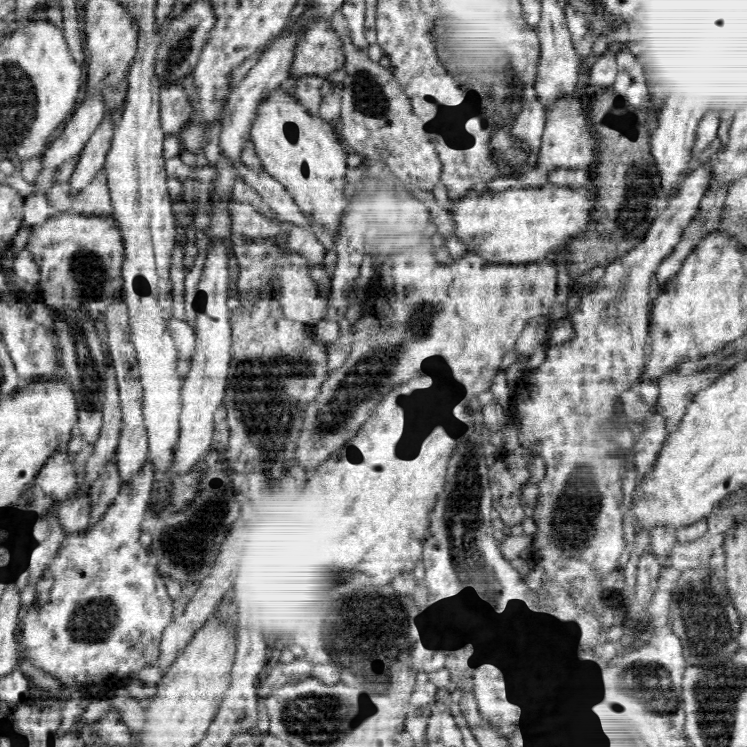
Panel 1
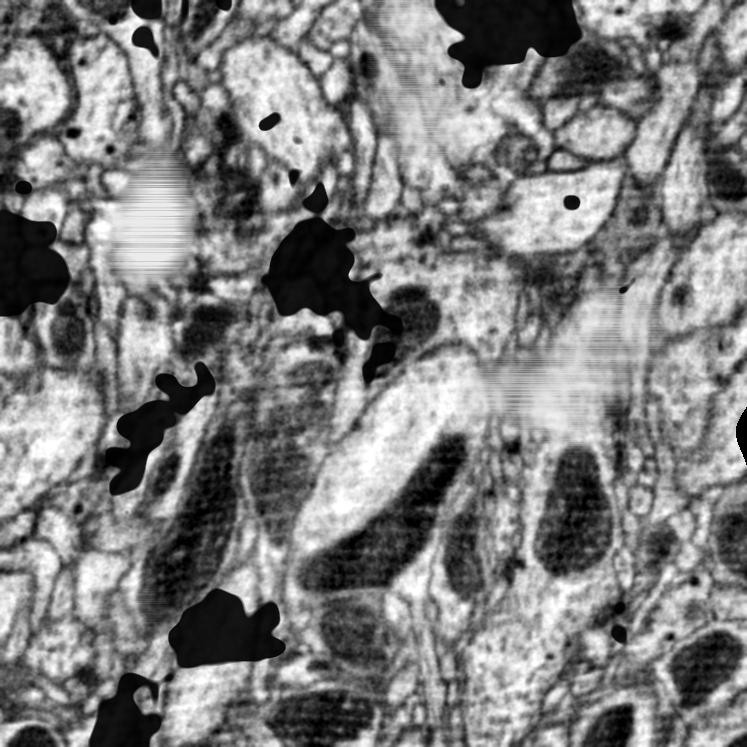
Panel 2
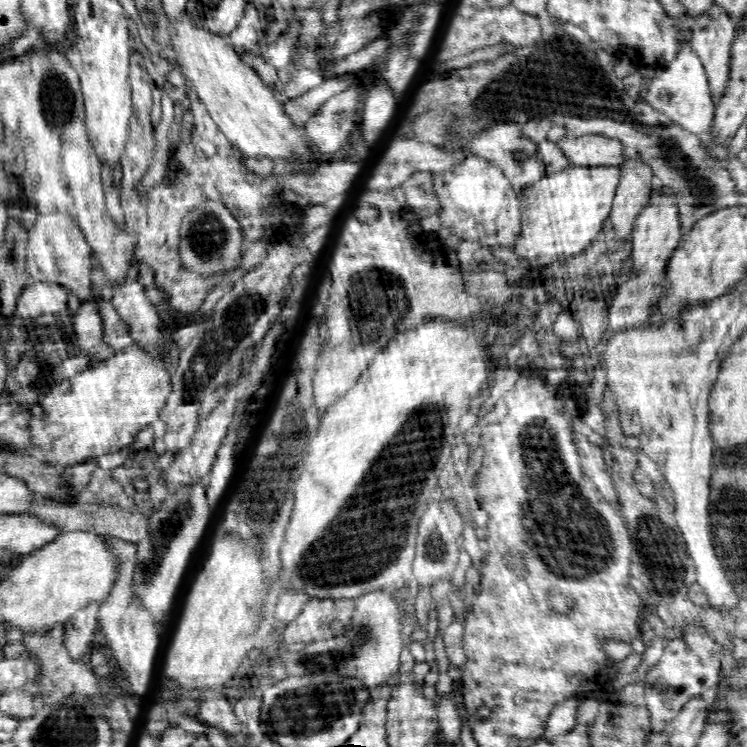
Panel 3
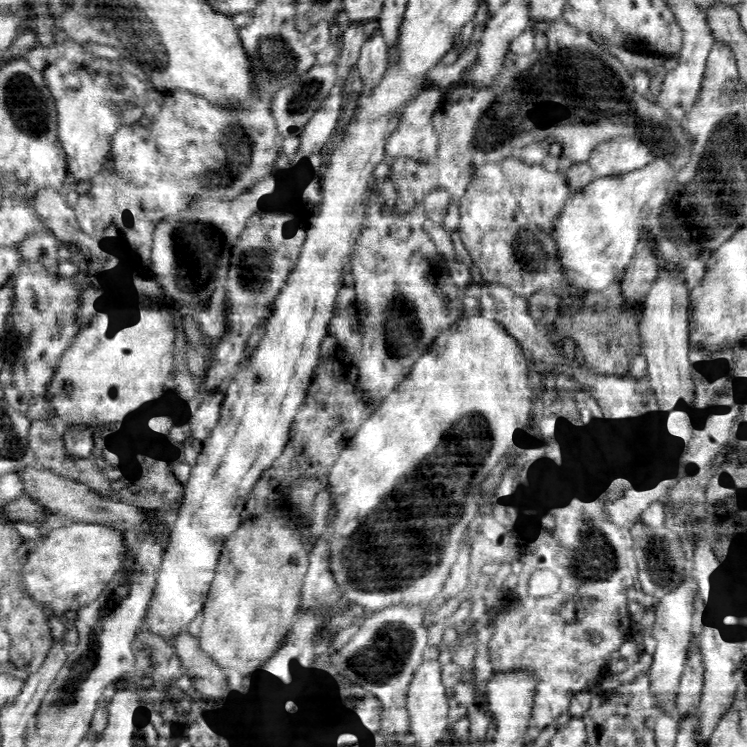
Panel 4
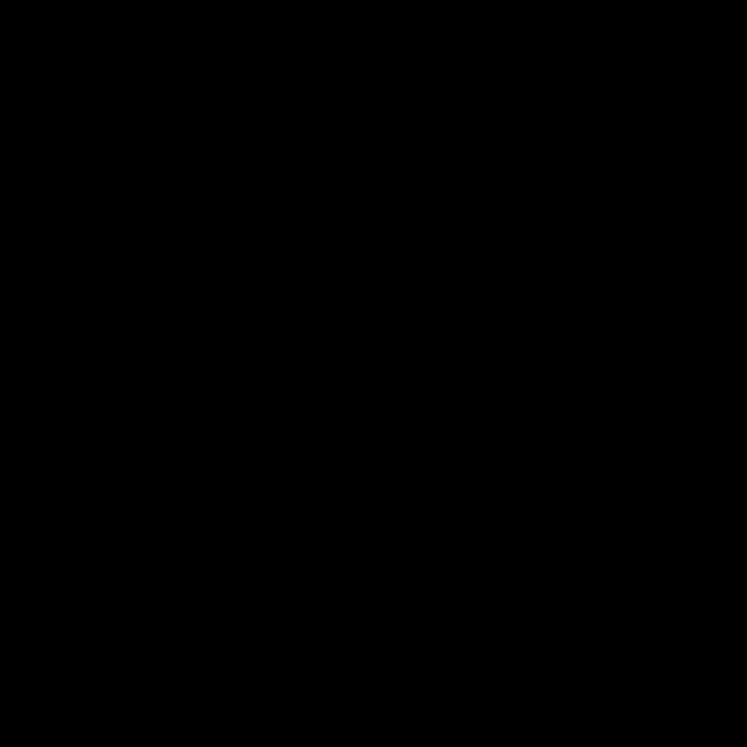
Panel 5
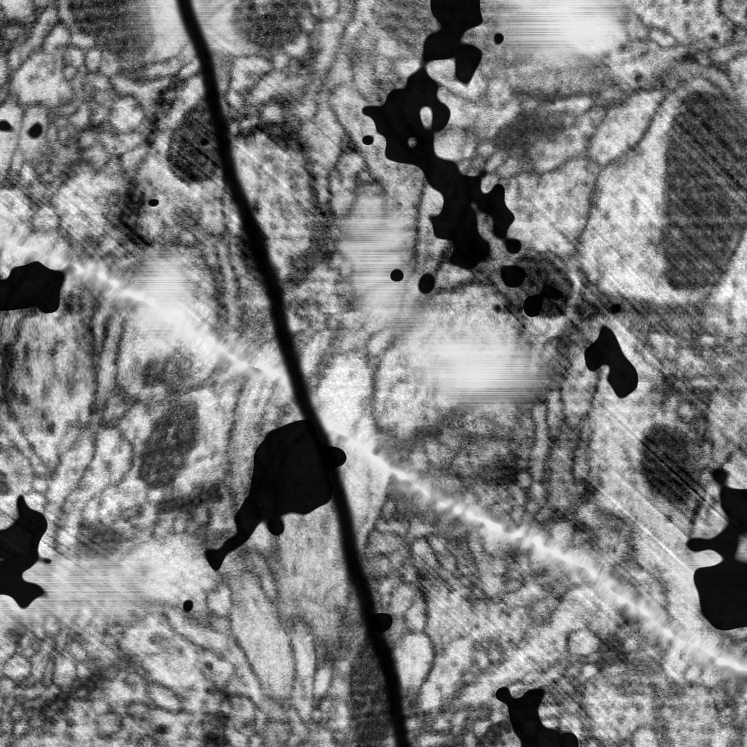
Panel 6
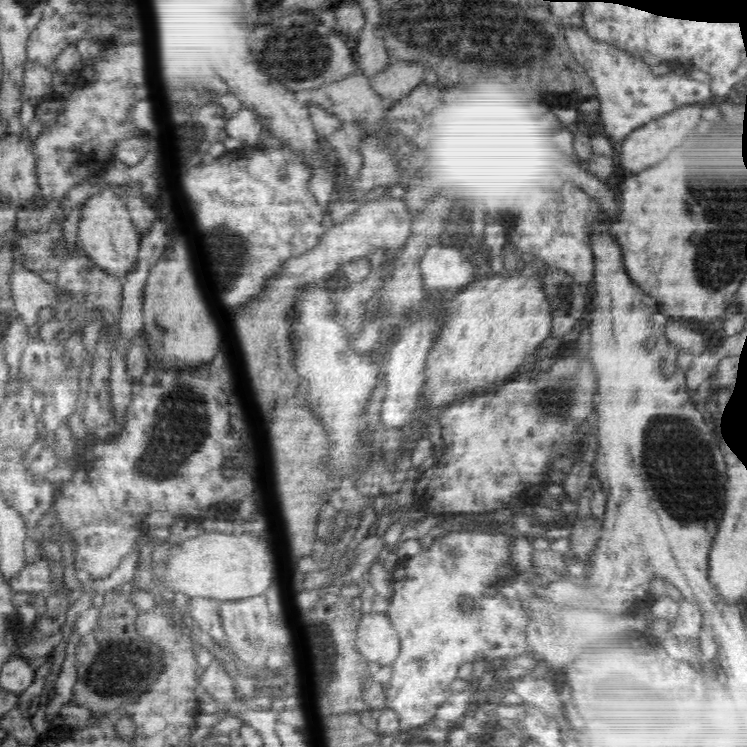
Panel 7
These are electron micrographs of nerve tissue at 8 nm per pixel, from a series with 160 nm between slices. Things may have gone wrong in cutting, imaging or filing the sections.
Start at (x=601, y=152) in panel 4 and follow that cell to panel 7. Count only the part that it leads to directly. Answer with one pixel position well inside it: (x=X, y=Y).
(x=650, y=145)

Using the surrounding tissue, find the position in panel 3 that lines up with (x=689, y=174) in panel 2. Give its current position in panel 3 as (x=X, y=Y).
(x=665, y=184)

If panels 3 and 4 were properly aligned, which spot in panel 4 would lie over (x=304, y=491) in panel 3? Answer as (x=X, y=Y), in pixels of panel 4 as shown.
(x=331, y=496)

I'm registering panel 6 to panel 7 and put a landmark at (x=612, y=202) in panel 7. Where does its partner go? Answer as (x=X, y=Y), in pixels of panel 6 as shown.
(x=595, y=198)

